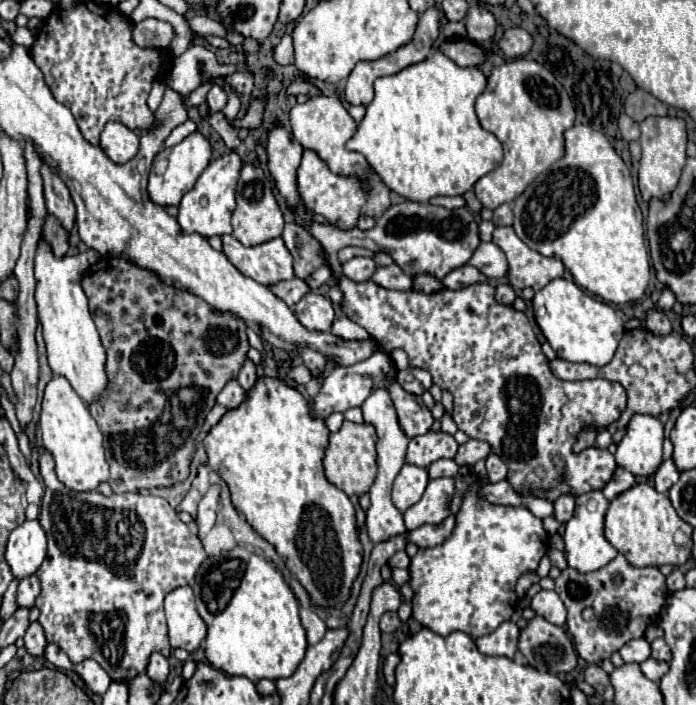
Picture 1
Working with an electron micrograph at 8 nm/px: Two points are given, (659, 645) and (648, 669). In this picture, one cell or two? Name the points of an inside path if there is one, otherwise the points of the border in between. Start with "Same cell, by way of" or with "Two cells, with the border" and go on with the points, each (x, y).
Two cells, with the border (650, 658), (669, 664)

